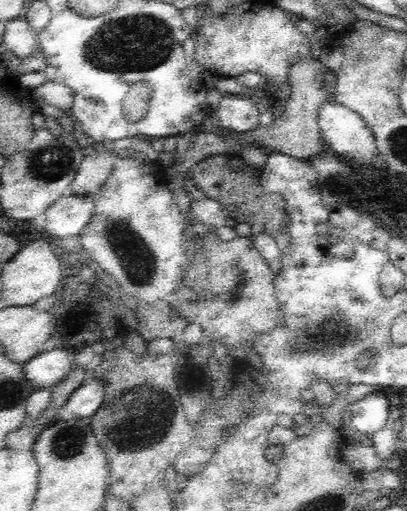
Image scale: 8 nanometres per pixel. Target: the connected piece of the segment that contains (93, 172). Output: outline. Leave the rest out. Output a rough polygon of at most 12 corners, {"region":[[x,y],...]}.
{"region":[[84,155],[69,194],[93,198],[106,182],[116,156]]}

